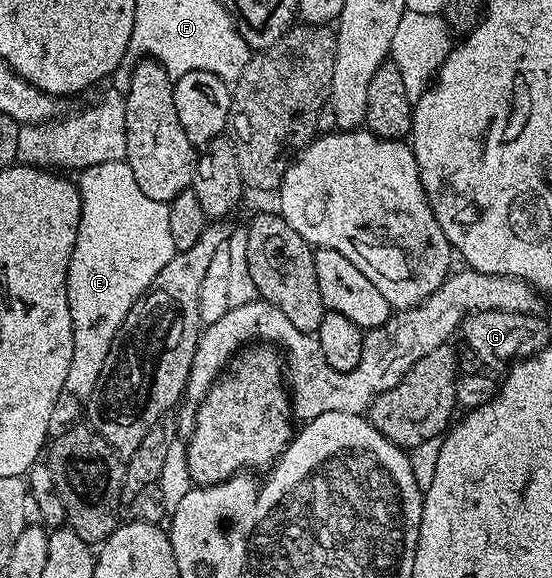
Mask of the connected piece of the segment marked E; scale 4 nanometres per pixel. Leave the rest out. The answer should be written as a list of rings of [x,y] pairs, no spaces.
[[[126,159],[103,162],[101,165],[82,169],[77,176],[77,187],[81,198],[81,218],[67,271],[67,301],[73,326],[73,358],[69,362],[66,391],[89,398],[97,386],[113,338],[117,330],[121,330],[121,322],[125,322],[129,310],[146,294],[157,274],[161,274],[161,266],[169,262],[176,250],[173,238],[169,235],[167,204],[145,198]]]

